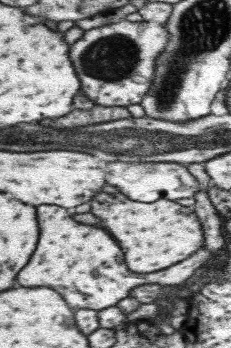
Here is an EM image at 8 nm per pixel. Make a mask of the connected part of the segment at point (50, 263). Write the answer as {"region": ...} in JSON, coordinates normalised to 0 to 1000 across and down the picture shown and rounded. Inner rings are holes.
{"region":[[[177,586],[160,592],[160,644],[169,644],[169,690],[160,707],[91,782],[74,782],[74,810],[91,822],[203,822],[273,851],[290,879],[377,885],[377,891],[446,891],[498,879],[524,856],[554,851],[558,836],[628,816],[680,816],[706,828],[784,822],[844,776],[913,747],[922,727],[896,724],[883,707],[835,724],[831,736],[749,759],[710,776],[654,782],[645,790],[584,790],[550,782],[532,759],[532,730],[506,695],[455,672],[437,655],[403,655],[377,644],[333,644],[281,598]]]}

